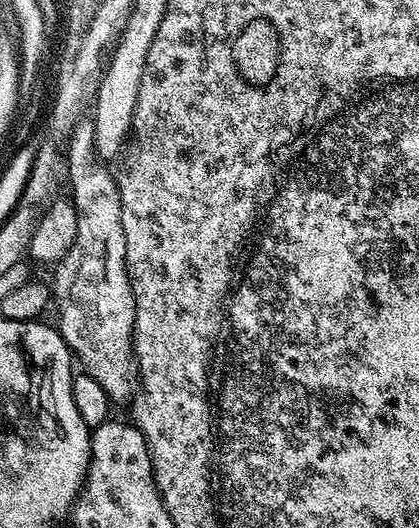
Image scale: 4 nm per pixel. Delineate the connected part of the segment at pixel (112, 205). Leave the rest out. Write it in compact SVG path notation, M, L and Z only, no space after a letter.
M81 127L77 139L68 136L67 187L73 190L71 202L78 215L78 229L74 244L56 264L57 276L51 282L51 291L61 300L57 303L56 326L63 341L69 346L72 358L82 363L84 374L95 377L99 385L109 394L110 400L128 400L135 391L135 356L133 353L133 322L135 321L135 301L129 285L129 271L125 268L125 242L123 241L123 213L119 201L119 189L112 170L95 162L93 149L93 127Z

